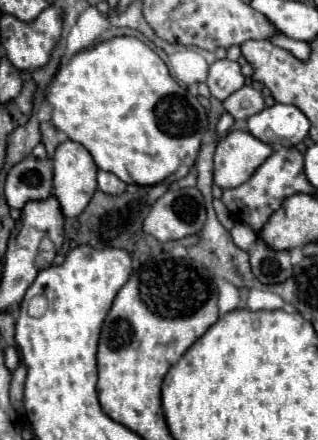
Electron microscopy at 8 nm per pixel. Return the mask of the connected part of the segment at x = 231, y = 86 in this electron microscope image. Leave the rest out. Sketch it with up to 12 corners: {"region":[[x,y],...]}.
{"region":[[231,59],[209,67],[209,91],[227,99],[245,85],[241,65]]}

